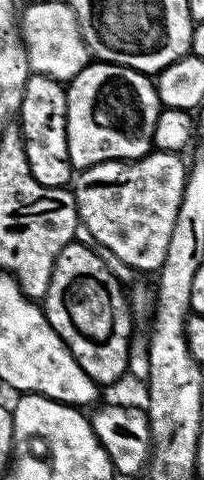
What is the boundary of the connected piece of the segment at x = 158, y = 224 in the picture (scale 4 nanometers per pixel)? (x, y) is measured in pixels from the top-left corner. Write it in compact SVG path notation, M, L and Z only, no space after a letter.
M155 150L142 160L108 160L78 171L71 191L77 200L77 214L84 231L86 228L98 240L96 243L102 249L105 247L123 263L130 264L133 268L142 268L145 272L152 268L153 271L160 269L161 263L165 261L167 246L171 242L171 230L175 230L179 206L183 202L187 164L181 159L178 153Z

